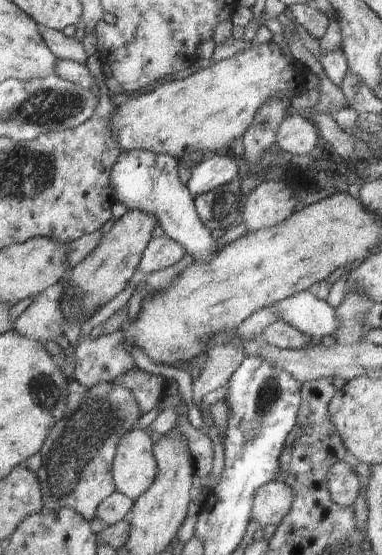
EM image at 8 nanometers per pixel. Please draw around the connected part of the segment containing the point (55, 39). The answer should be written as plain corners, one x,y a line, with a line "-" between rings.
36,24
46,47
58,58
86,65
86,51
82,43
66,37
61,31
53,30
42,24

